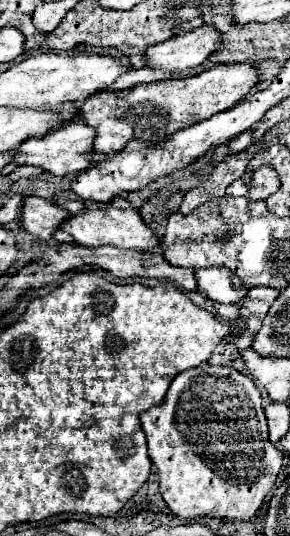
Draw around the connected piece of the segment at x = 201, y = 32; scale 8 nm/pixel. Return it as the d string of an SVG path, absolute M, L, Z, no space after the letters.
M204 24L162 44L150 46L146 66L160 70L188 70L206 62L218 50L222 50L220 32L212 24Z

